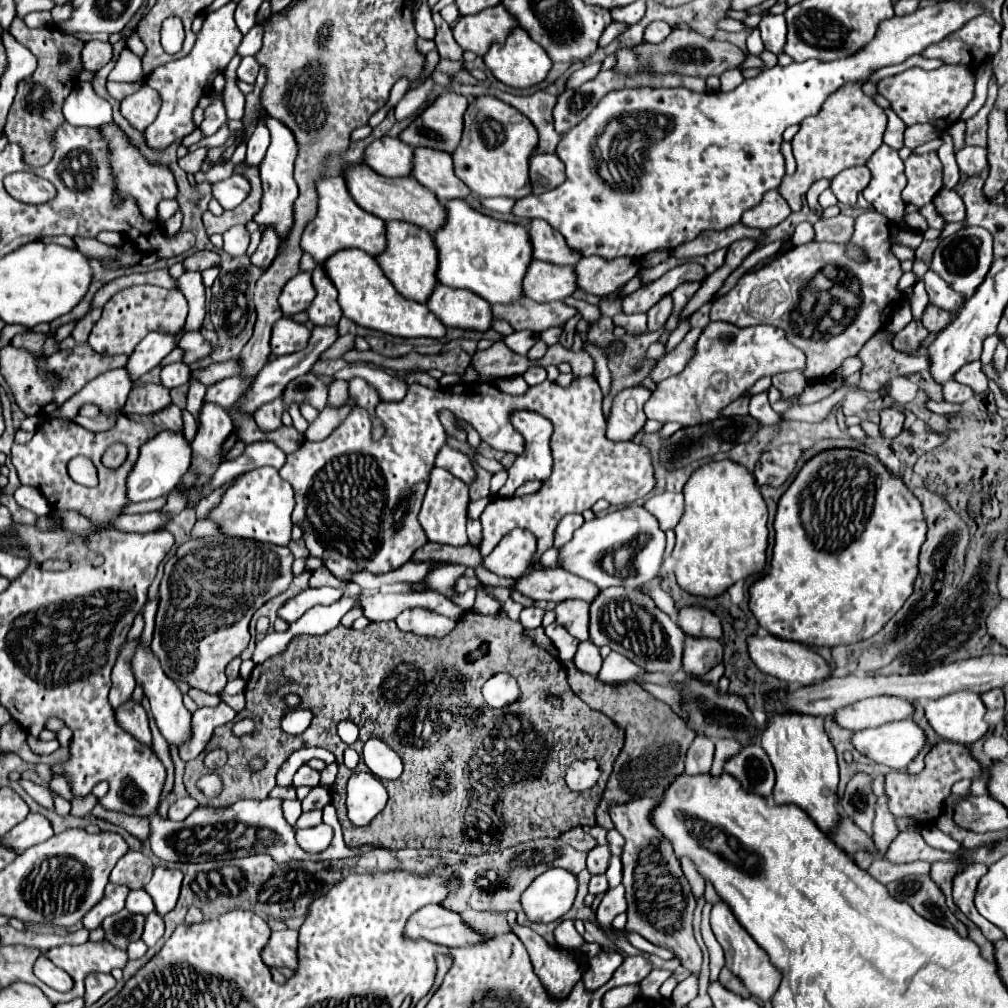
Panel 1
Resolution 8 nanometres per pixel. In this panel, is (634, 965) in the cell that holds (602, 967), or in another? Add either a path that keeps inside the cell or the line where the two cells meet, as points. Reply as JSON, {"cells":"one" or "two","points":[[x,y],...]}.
{"cells":"two","points":[[603,990],[604,985],[606,985],[607,982],[613,979],[614,973],[621,966],[621,964],[623,964],[626,956]]}

